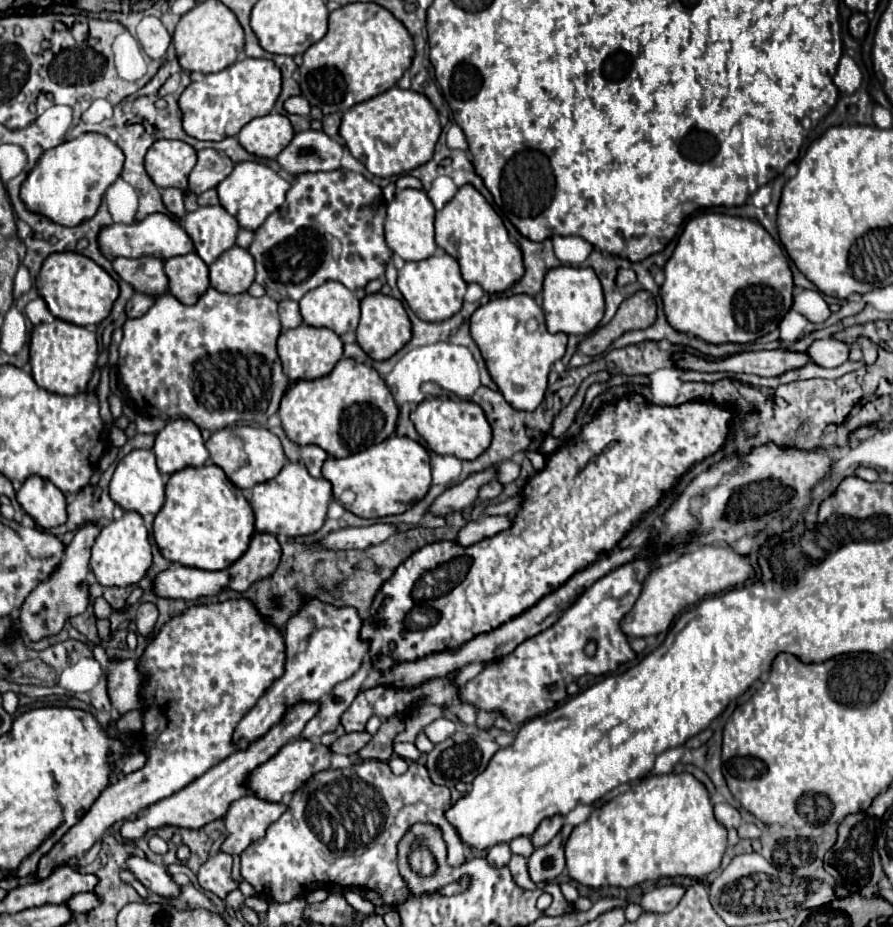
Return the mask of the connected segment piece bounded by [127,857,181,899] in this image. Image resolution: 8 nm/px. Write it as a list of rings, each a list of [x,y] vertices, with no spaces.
[[[129,857],[127,867],[153,893],[169,899],[175,899],[181,895],[181,887],[173,881],[173,877],[167,873],[163,865],[157,865],[139,857]]]

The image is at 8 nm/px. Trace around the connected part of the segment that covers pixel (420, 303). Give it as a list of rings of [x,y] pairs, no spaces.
[[[439,253],[417,263],[405,263],[405,267],[399,271],[397,287],[403,293],[411,311],[419,315],[419,319],[445,321],[461,309],[467,283],[461,279],[459,263],[451,255]]]

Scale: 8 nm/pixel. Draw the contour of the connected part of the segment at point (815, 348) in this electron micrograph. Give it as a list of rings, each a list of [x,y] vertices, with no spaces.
[[[821,339],[821,341],[815,341],[807,353],[811,357],[813,363],[821,365],[821,367],[839,367],[843,365],[845,361],[849,361],[849,343],[843,343],[839,339]]]

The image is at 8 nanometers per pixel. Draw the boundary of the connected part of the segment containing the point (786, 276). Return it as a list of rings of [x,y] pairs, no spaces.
[[[701,213],[687,221],[677,249],[665,265],[661,299],[669,325],[681,333],[693,333],[711,345],[751,343],[777,329],[789,313],[793,305],[793,273],[781,247],[759,223],[721,213]]]

